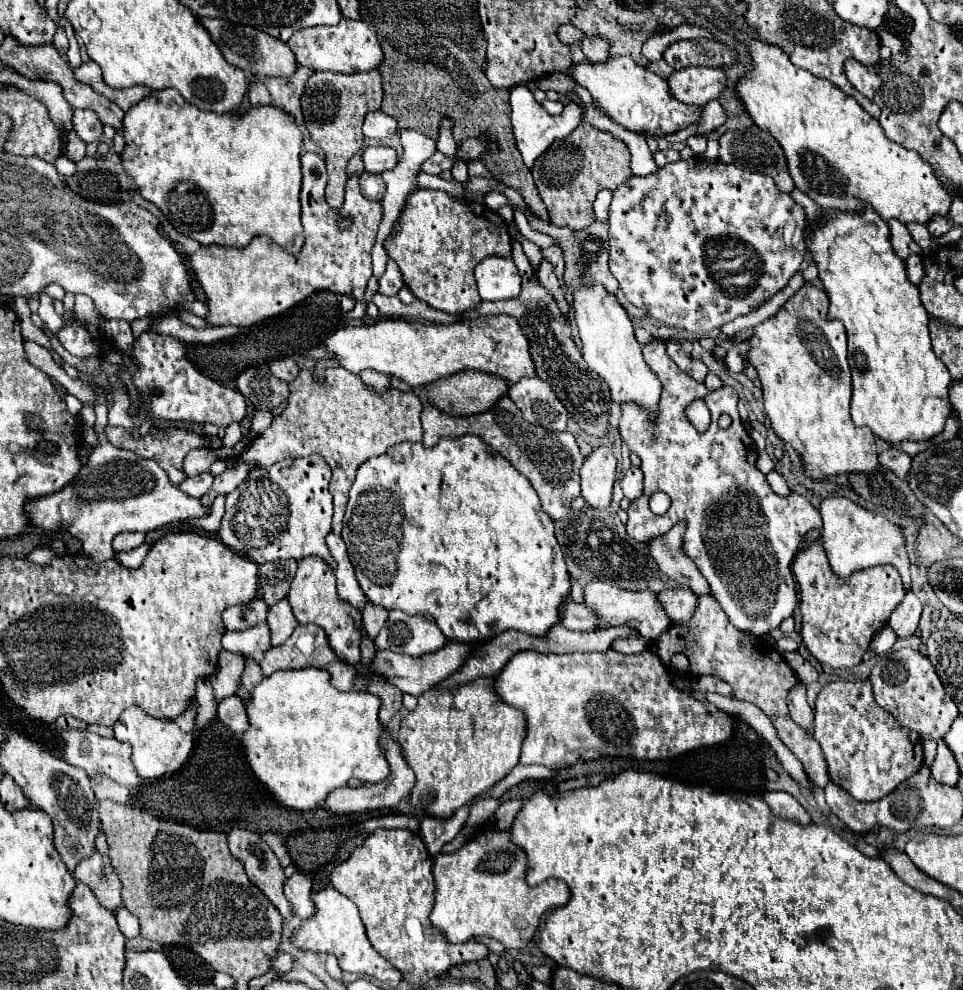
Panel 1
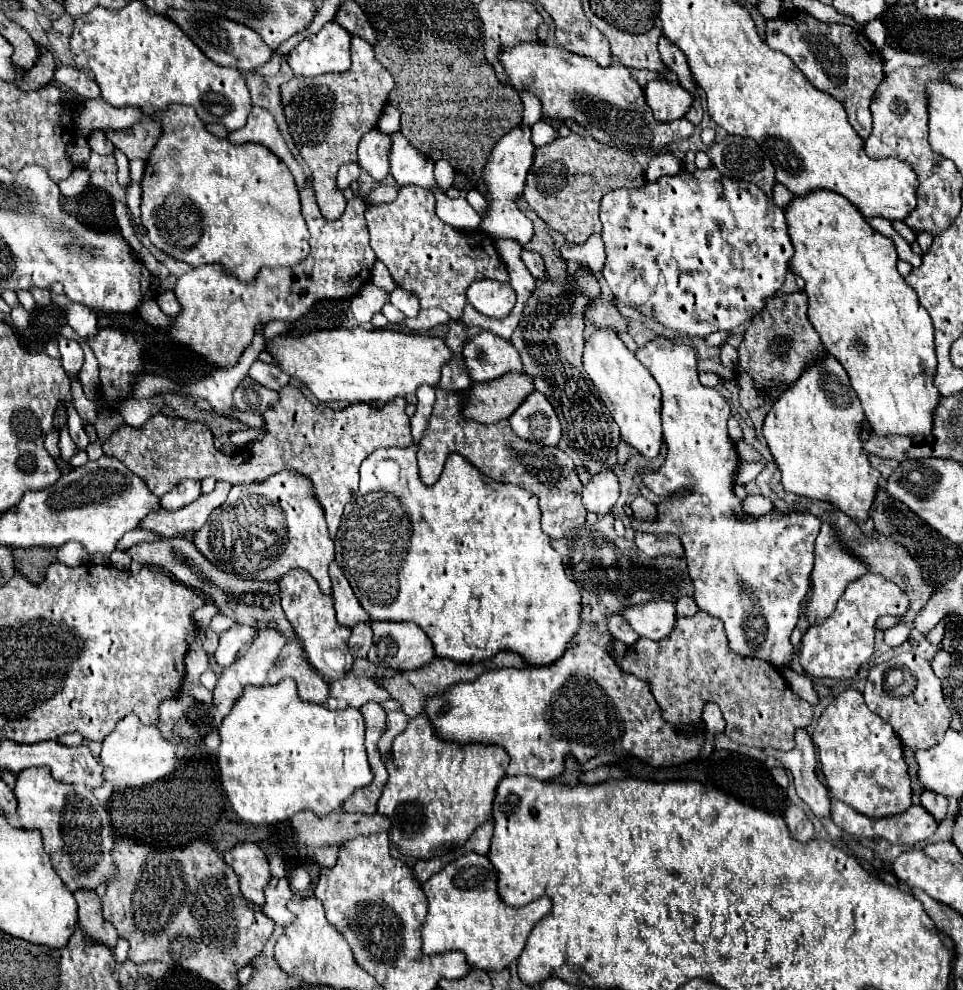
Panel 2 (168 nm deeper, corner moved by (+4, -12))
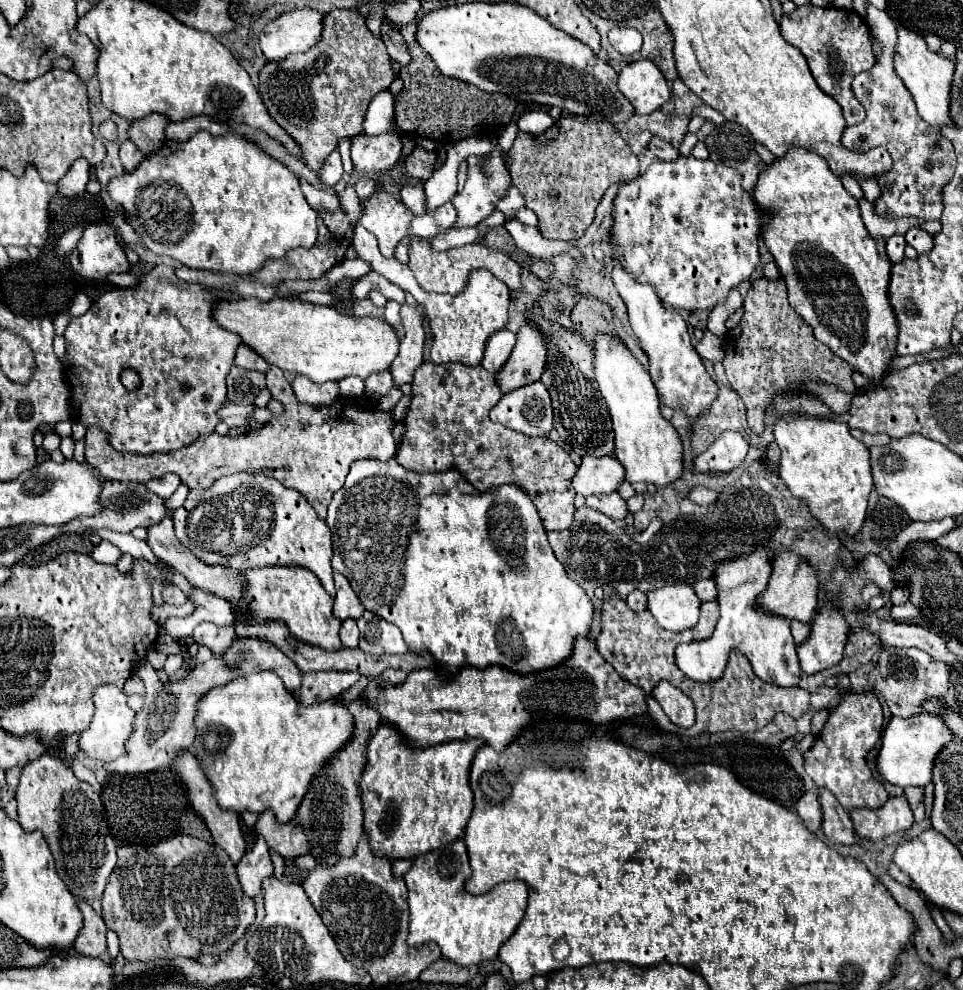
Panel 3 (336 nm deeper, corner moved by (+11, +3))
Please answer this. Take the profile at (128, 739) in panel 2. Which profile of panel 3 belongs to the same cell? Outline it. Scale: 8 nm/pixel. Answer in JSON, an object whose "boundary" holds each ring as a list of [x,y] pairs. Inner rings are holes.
{"boundary":[[[100,686],[94,692],[94,704],[96,704],[96,712],[94,712],[92,724],[88,730],[80,734],[80,750],[100,762],[112,762],[126,754],[126,742],[134,732],[136,712],[128,706],[124,692],[116,686]]]}

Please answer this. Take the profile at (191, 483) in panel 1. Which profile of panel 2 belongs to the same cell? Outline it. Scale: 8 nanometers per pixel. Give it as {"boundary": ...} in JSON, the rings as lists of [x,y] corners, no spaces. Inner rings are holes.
{"boundary":[[[185,479],[177,487],[173,487],[173,491],[169,491],[161,497],[161,507],[169,509],[169,511],[177,511],[179,507],[193,503],[199,495],[201,495],[201,483],[193,481],[193,479]]]}

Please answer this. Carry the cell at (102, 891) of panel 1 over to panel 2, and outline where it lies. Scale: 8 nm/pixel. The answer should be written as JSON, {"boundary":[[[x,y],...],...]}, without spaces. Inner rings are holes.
{"boundary":[[[75,891],[73,895],[79,907],[79,927],[85,931],[85,939],[91,943],[105,943],[105,947],[113,949],[119,937],[117,931],[105,921],[95,891]]]}

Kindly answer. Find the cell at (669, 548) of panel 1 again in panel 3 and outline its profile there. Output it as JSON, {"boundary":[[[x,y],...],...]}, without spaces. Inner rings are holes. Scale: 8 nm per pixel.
{"boundary":[[[618,492],[590,496],[590,498],[586,498],[586,506],[594,508],[594,510],[600,510],[602,514],[606,514],[606,516],[612,518],[612,520],[630,516],[630,510],[626,508],[626,500],[624,500]]]}

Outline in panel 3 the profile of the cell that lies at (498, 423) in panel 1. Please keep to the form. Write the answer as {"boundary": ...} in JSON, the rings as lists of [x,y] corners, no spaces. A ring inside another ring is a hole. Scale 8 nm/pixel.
{"boundary":[[[422,362],[416,368],[412,382],[412,408],[404,420],[406,432],[398,448],[398,462],[414,472],[444,472],[448,468],[458,468],[478,490],[488,490],[506,482],[516,482],[528,490],[532,502],[538,508],[538,514],[546,530],[564,530],[572,524],[574,498],[576,490],[572,478],[578,466],[572,462],[570,454],[552,442],[546,436],[526,436],[516,430],[510,430],[502,424],[494,424],[488,414],[500,400],[498,386],[494,384],[494,374],[486,372],[482,366],[464,366],[464,364],[432,364]]]}

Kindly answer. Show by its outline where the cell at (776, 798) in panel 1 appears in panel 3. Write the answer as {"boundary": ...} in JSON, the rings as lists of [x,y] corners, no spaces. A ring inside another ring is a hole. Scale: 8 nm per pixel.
{"boundary":[[[812,790],[812,792],[806,792],[796,804],[794,804],[794,812],[802,818],[804,826],[810,830],[810,832],[818,832],[820,828],[820,822],[822,822],[822,812],[820,812],[820,804],[818,804],[818,794]]]}

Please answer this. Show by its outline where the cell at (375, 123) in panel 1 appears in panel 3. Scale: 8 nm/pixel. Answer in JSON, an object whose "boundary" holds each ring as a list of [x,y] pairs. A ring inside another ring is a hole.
{"boundary":[[[368,136],[352,138],[352,162],[358,172],[384,172],[392,168],[402,152],[402,142],[396,136]]]}

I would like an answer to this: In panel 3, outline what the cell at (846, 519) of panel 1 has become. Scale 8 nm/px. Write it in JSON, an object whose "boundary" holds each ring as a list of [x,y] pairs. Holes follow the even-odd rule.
{"boundary":[[[786,548],[784,552],[778,554],[774,560],[774,572],[770,576],[766,592],[760,596],[760,608],[770,614],[780,614],[788,620],[800,620],[800,622],[810,622],[814,616],[814,610],[818,606],[818,586],[820,586],[820,576],[810,564],[806,556],[800,556],[792,548]]]}

